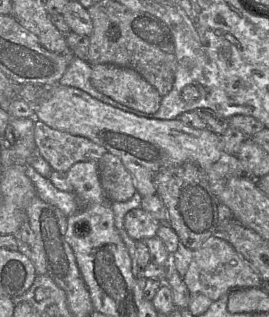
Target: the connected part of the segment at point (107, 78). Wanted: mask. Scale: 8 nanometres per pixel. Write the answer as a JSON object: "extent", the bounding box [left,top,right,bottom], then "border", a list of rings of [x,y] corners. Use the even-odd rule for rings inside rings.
{"extent":[91,64,162,114],"border":[[[98,64],[92,66],[91,84],[95,89],[116,102],[143,113],[153,114],[160,108],[162,96],[160,96],[155,87],[132,69],[118,67],[112,64]]]}

